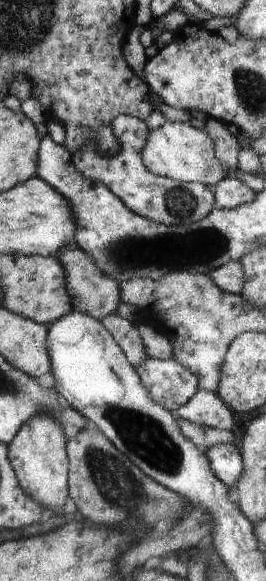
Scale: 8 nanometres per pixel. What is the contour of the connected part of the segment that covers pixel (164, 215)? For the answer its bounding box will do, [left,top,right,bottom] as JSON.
[71,115,217,227]

